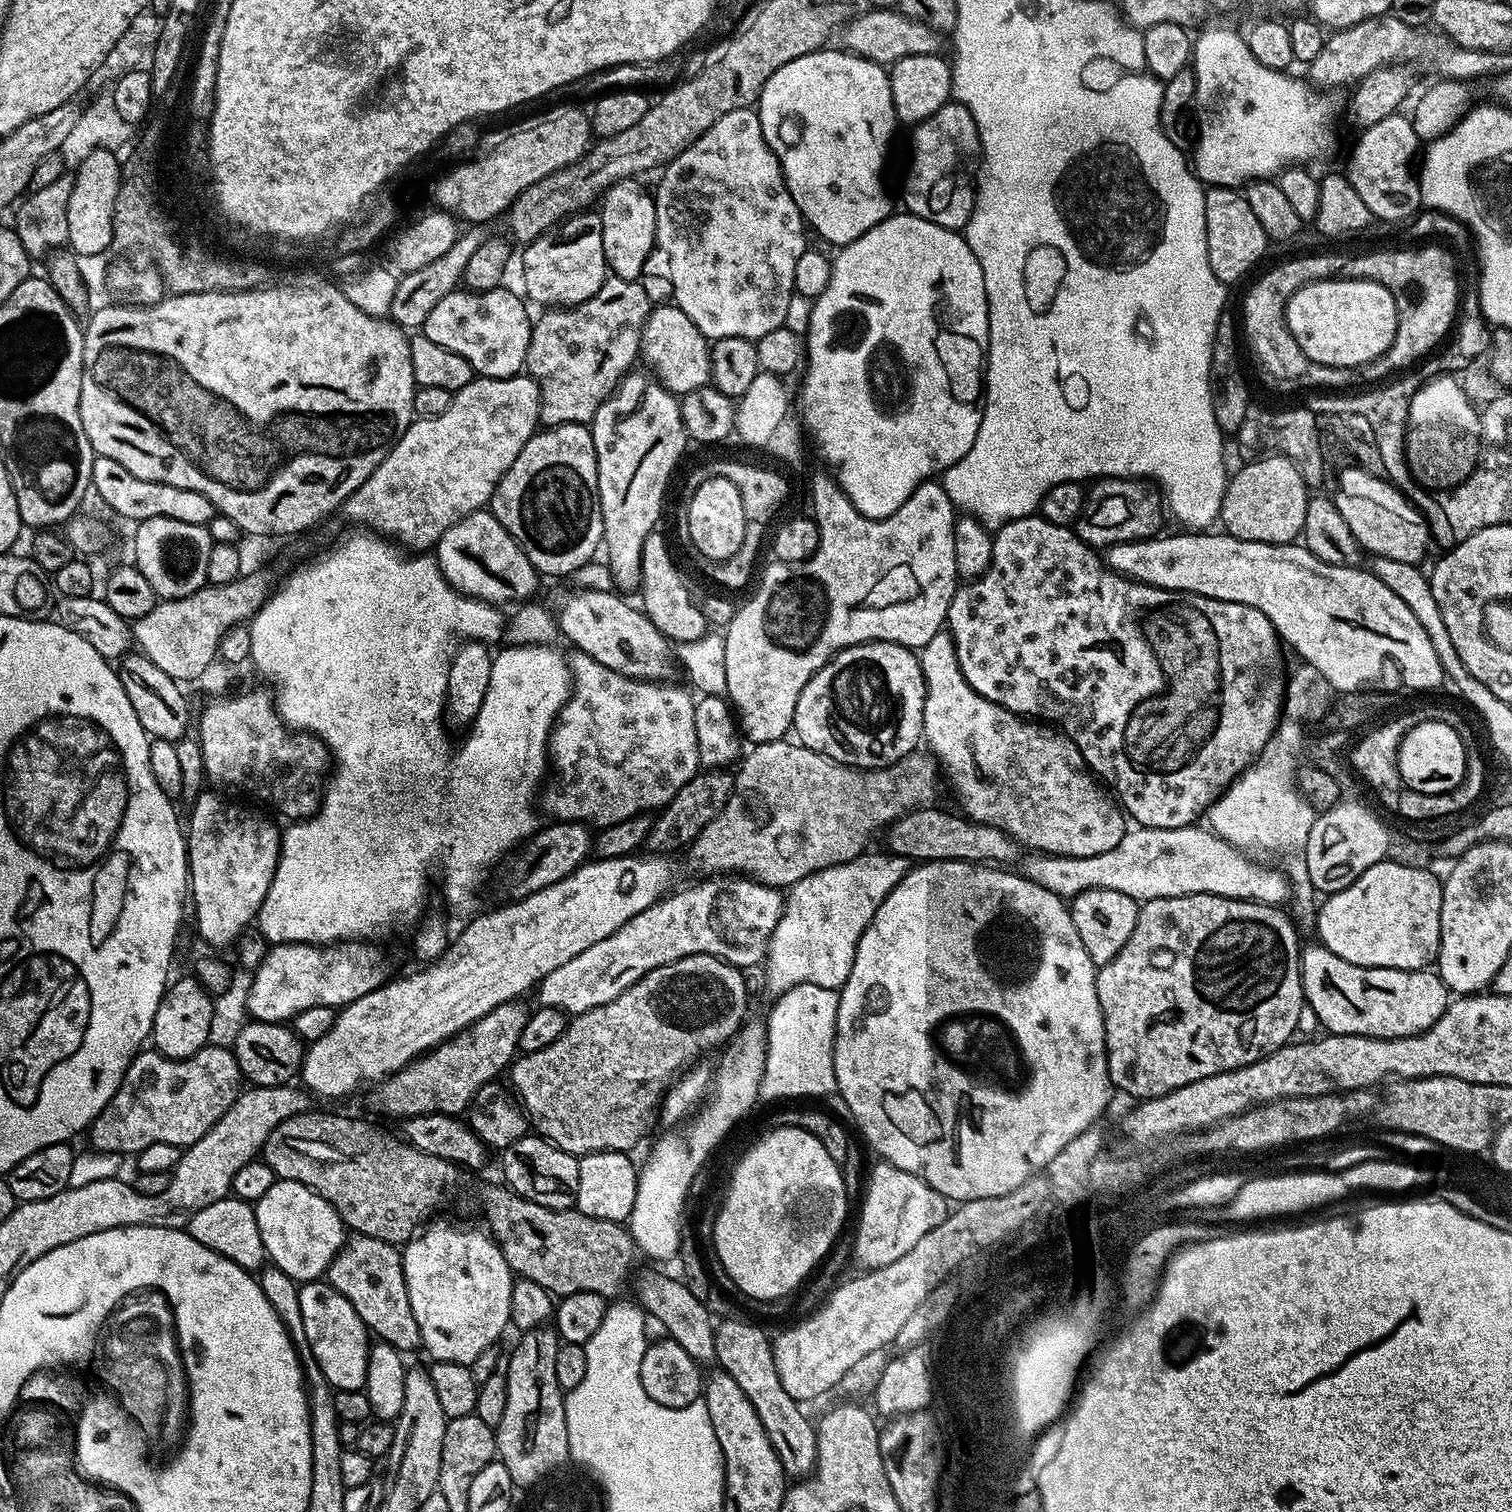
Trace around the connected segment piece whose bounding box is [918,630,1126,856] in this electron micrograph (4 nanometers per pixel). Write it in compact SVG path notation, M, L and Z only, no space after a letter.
M942 630L934 634L934 638L919 649L918 655L926 682L923 739L926 744L928 740L927 747L938 761L943 775L944 772L948 775L964 807L961 808L963 815L980 824L1001 828L1013 840L1024 846L1029 844L1032 847L1029 849L1040 854L1093 856L1106 854L1106 850L1114 850L1114 846L1122 842L1126 831L1125 813L1086 767L1078 746L1069 736L1047 723L1018 716L975 692L962 674L951 632Z

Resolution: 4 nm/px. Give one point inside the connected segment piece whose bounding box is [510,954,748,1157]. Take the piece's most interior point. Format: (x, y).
(599, 1087)

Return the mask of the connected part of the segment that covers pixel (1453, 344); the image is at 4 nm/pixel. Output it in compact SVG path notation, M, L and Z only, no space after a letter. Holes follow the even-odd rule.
M1465 287L1462 292L1454 331L1439 354L1425 359L1415 370L1388 382L1393 382L1393 384L1385 383L1383 386L1373 386L1367 390L1357 391L1355 394L1324 394L1321 395L1324 397L1321 398L1320 404L1326 411L1336 412L1332 414L1355 414L1366 418L1366 422L1370 426L1374 426L1376 454L1382 468L1388 471L1386 473L1387 479L1397 485L1404 486L1404 483L1410 480L1405 456L1405 440L1408 432L1408 415L1410 414L1412 396L1415 395L1417 389L1420 389L1437 376L1455 374L1462 370L1476 355L1489 351L1491 343L1492 328L1488 321L1484 319L1479 291L1475 287ZM1384 386L1385 388L1380 388Z

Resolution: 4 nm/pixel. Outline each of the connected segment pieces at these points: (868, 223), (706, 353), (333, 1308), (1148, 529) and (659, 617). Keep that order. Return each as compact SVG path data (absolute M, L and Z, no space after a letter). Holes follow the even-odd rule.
M832 46L825 47L819 52L811 52L802 58L794 58L786 62L770 78L764 81L764 85L759 90L758 99L754 105L754 111L760 119L760 129L764 135L768 148L772 151L776 161L780 163L780 168L784 171L784 181L798 206L800 215L804 217L805 225L812 228L824 240L829 240L835 246L843 246L862 238L874 226L878 226L888 216L893 215L892 200L888 197L888 188L884 185L884 159L888 156L888 147L892 144L892 135L898 129L894 102L890 94L888 72L885 65L875 64L873 60L864 60L861 56L853 56L847 50L835 52Z
M667 302L653 307L648 314L644 329L640 331L642 360L651 369L657 380L677 397L683 398L687 392L705 387L712 379L710 366L710 341L686 318L686 314L675 303Z
M327 1279L310 1280L299 1285L298 1303L303 1329L320 1372L341 1393L361 1391L366 1382L370 1333L358 1318L358 1310Z
M1109 476L1097 479L1095 484L1097 500L1092 494L1085 495L1084 508L1074 525L1074 531L1082 542L1097 550L1107 550L1114 544L1131 544L1155 537L1161 531L1160 523L1164 516L1166 520L1166 505L1161 493L1151 483L1140 478ZM1107 504L1108 521L1104 524L1103 532L1100 529L1100 508Z
M663 531L652 532L644 539L640 551L640 586L638 596L644 599L642 610L647 614L654 626L667 639L678 640L680 644L695 643L707 635L710 624L700 610L700 604L692 602L692 592L684 585L676 564L672 561L672 552L664 541Z

